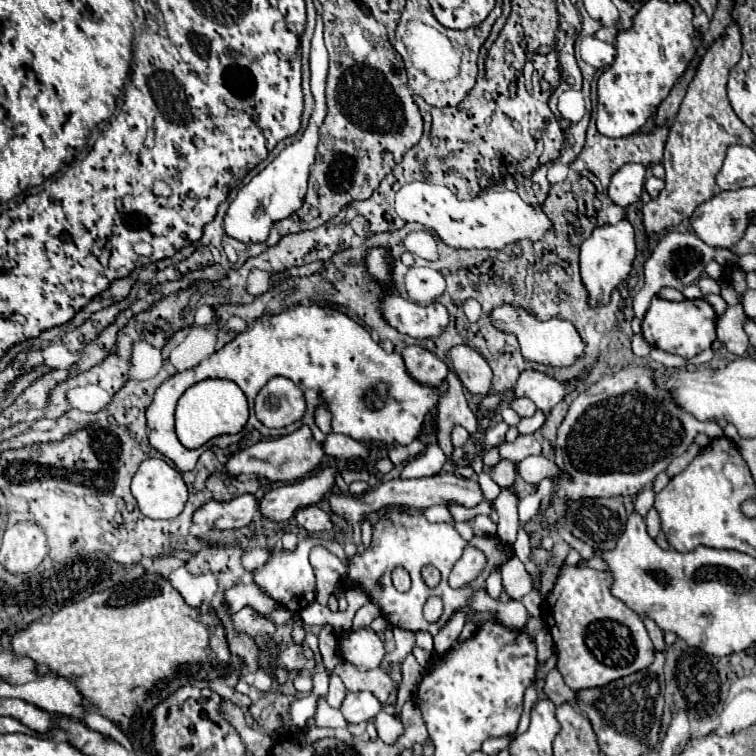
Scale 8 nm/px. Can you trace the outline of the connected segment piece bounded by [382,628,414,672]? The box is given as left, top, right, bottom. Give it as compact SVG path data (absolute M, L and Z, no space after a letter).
M394 628L392 634L394 634L394 640L396 640L396 648L394 648L392 654L386 654L386 658L384 658L384 662L382 662L382 668L384 668L386 672L388 672L388 664L390 664L390 662L402 662L402 660L410 654L410 650L412 650L412 646L414 646L414 632Z

